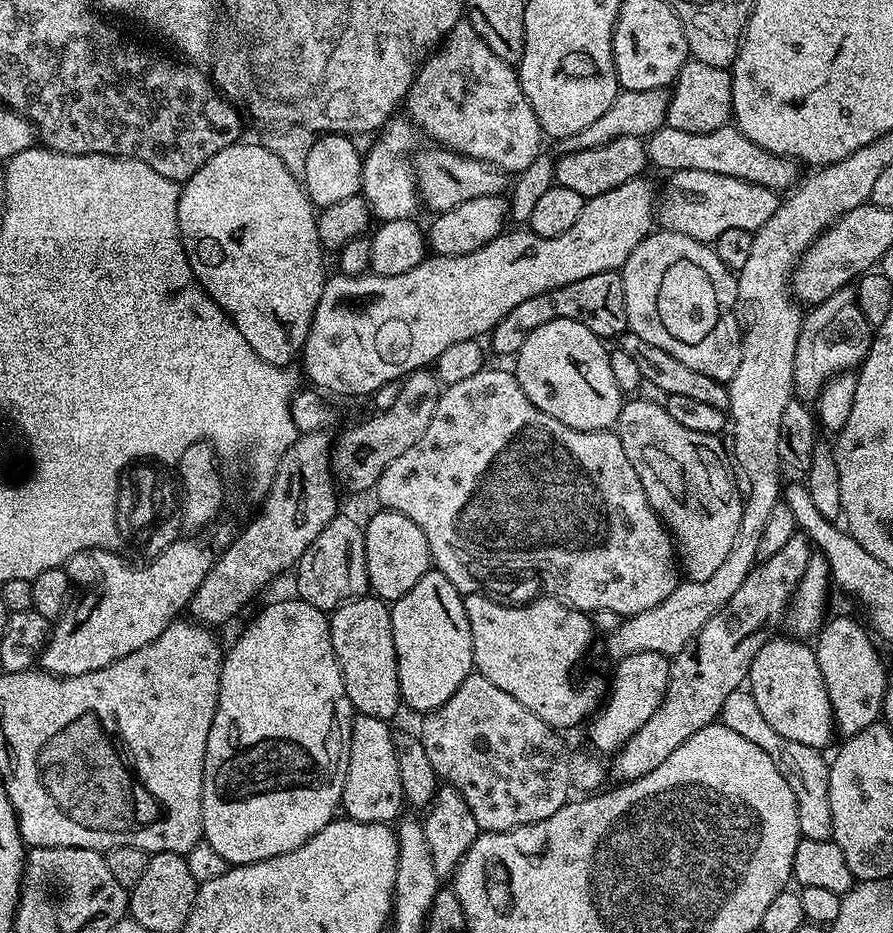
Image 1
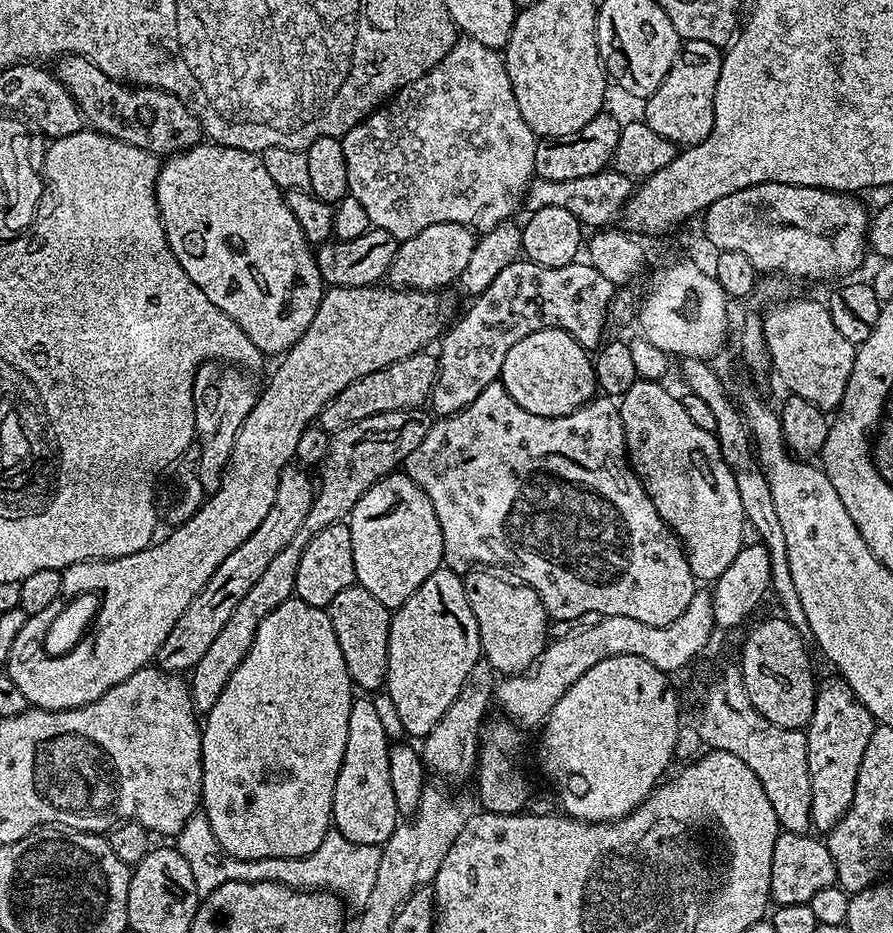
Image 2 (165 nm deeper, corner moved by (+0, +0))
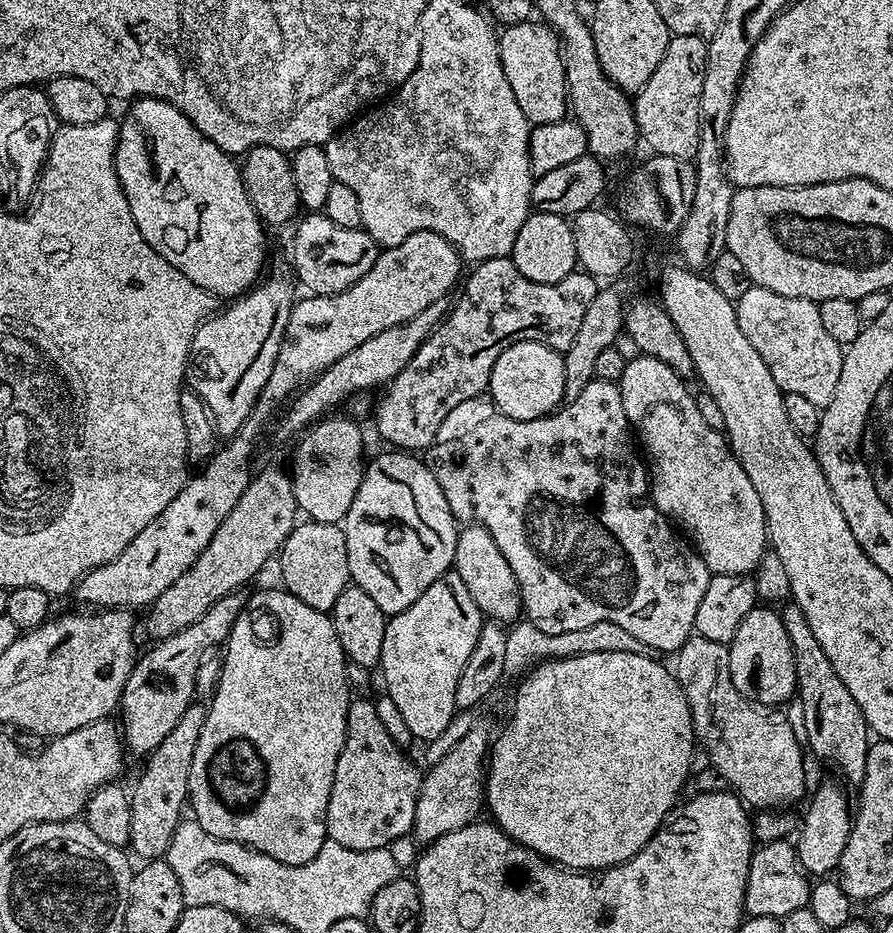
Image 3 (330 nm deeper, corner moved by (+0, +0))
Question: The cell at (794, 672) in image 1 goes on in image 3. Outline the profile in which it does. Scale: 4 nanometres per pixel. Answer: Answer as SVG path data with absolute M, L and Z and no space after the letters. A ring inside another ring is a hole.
M775 607L752 608L750 614L742 618L742 626L738 626L738 634L734 634L732 643L727 645L727 650L730 678L740 692L751 693L761 705L784 706L797 695L790 634L786 634L786 626L782 626L782 618ZM751 688L753 693L750 691Z

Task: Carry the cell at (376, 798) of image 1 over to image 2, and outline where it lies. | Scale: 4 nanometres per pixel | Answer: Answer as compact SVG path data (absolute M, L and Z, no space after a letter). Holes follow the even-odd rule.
M371 698L364 699L353 699L350 706L350 723L346 726L346 754L338 770L338 782L334 782L332 822L335 831L350 842L383 846L390 834L394 834L398 823L394 790L390 787L390 741L374 711L374 702Z

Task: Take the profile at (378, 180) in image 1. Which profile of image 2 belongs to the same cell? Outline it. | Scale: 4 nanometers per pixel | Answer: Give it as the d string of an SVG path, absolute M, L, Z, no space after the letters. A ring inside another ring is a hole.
M467 38L457 39L456 45L422 78L410 82L401 88L395 96L391 97L383 106L369 114L361 124L354 126L342 137L344 157L346 158L346 178L348 179L349 193L362 202L366 214L370 214L373 228L386 230L398 242L414 238L418 230L426 230L426 226L434 226L442 222L451 224L466 224L477 233L483 234L494 230L494 226L507 224L513 219L516 204L521 203L522 195L528 191L528 184L534 178L534 154L536 153L536 133L526 126L526 118L522 118L522 110L518 110L518 98L514 98L514 90L510 86L510 74L506 74L504 57L497 49L482 46L482 42L474 42Z

